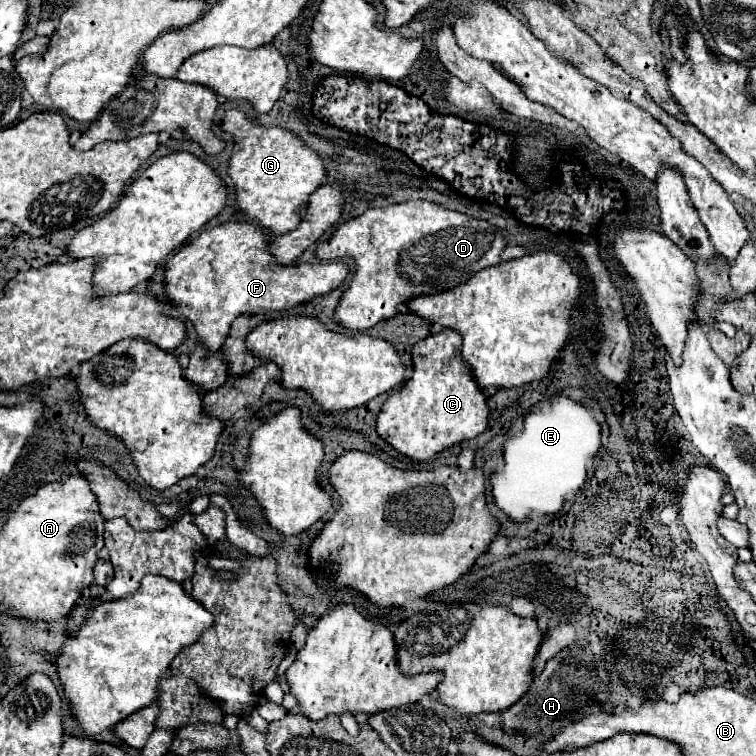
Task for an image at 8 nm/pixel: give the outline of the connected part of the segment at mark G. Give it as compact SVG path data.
M238 108L226 112L222 128L234 134L236 142L228 174L234 180L238 212L250 220L258 220L260 226L276 236L294 230L308 208L310 194L326 182L326 160L290 130L278 126L266 128Z

